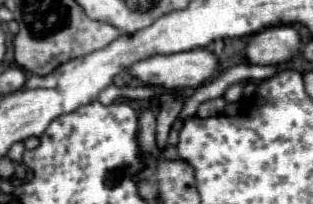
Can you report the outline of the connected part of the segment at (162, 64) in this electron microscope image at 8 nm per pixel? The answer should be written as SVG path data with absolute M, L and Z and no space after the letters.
M198 48L172 56L152 56L136 62L128 72L150 86L198 88L216 74L218 66L220 62L214 52Z

